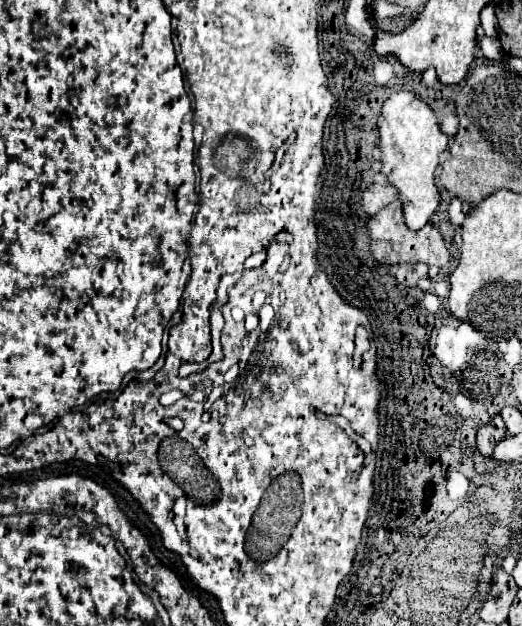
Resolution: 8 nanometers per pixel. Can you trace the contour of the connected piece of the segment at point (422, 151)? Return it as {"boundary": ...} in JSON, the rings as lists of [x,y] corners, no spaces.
{"boundary":[[[393,93],[381,109],[379,129],[379,149],[381,149],[381,173],[399,191],[403,203],[403,215],[409,229],[421,229],[429,217],[435,213],[441,195],[435,187],[433,173],[439,165],[441,153],[447,149],[449,137],[441,133],[437,119],[429,105],[425,105],[413,93]]]}

